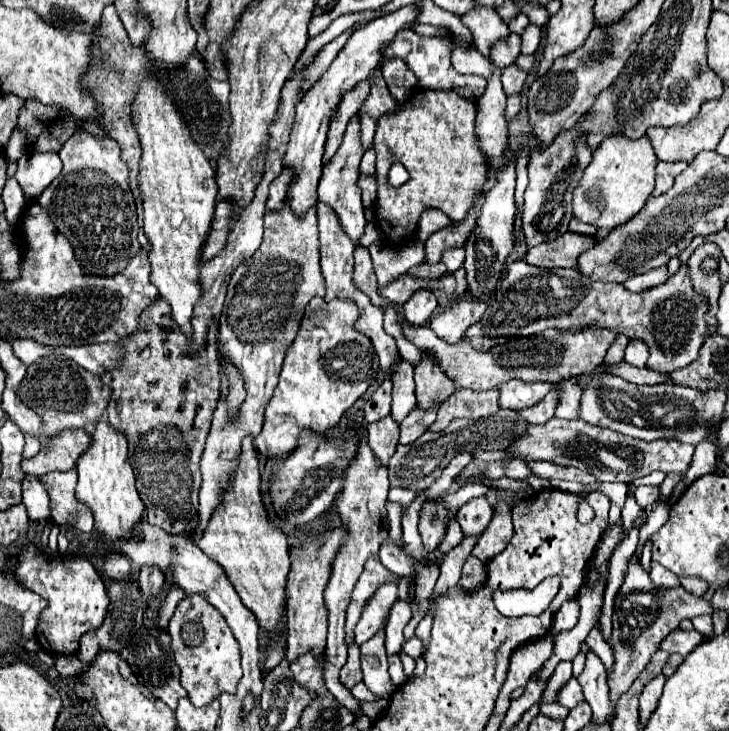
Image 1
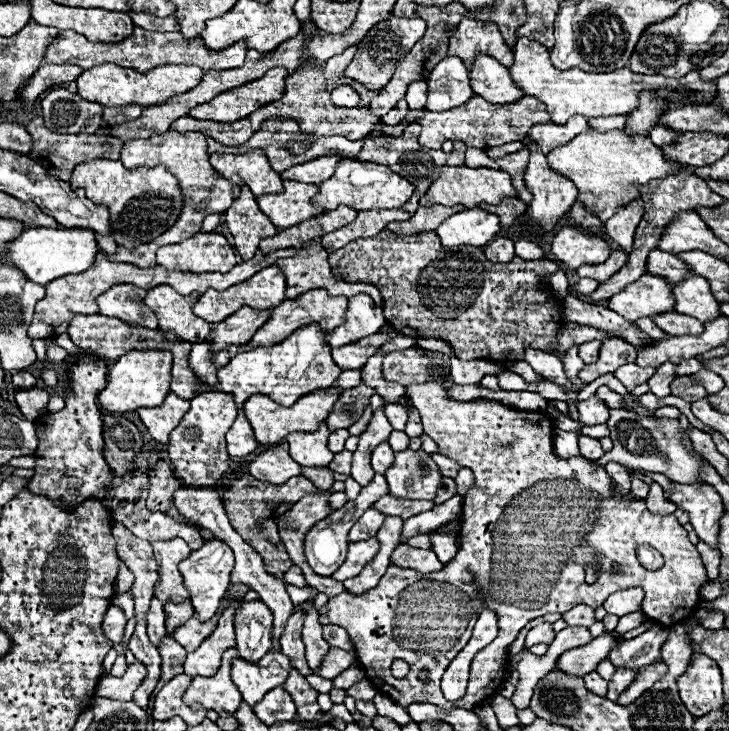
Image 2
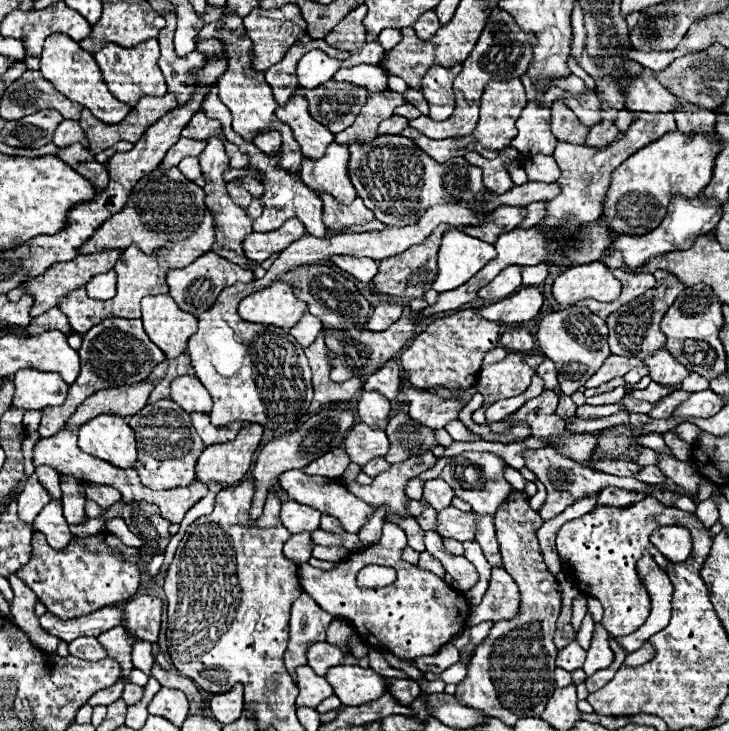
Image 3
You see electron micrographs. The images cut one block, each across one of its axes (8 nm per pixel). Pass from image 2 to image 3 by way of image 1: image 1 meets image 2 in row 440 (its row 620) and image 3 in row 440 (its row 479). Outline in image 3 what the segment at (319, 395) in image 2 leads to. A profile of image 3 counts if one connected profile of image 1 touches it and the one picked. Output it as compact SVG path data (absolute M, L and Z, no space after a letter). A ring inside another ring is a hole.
M244 422L236 440L226 444L206 446L196 462L196 478L204 484L220 482L224 486L238 484L250 464L252 456L260 444L262 426L254 422Z

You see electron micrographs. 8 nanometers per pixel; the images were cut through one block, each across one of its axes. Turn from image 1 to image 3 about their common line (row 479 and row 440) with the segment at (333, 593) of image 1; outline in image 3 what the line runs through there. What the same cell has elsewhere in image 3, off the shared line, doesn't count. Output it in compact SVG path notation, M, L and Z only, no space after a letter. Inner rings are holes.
M362 422L356 424L348 438L344 440L344 448L350 456L350 460L358 466L364 466L372 458L386 456L388 452L388 438L380 430L372 430L370 426L364 426Z

